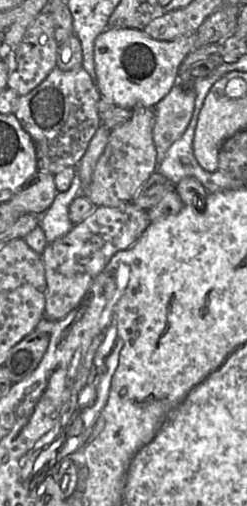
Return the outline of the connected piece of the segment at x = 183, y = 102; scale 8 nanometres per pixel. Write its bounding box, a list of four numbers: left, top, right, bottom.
[153,84,195,170]

